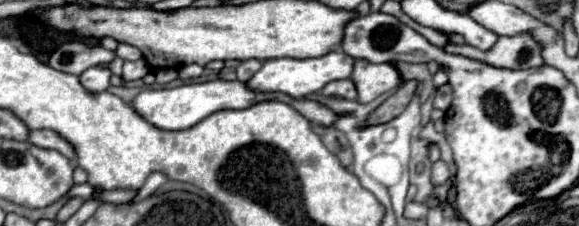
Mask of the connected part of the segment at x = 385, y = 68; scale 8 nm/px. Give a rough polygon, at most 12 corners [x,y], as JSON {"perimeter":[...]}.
{"perimeter":[[356,60],[350,78],[360,102],[400,86],[394,64]]}

